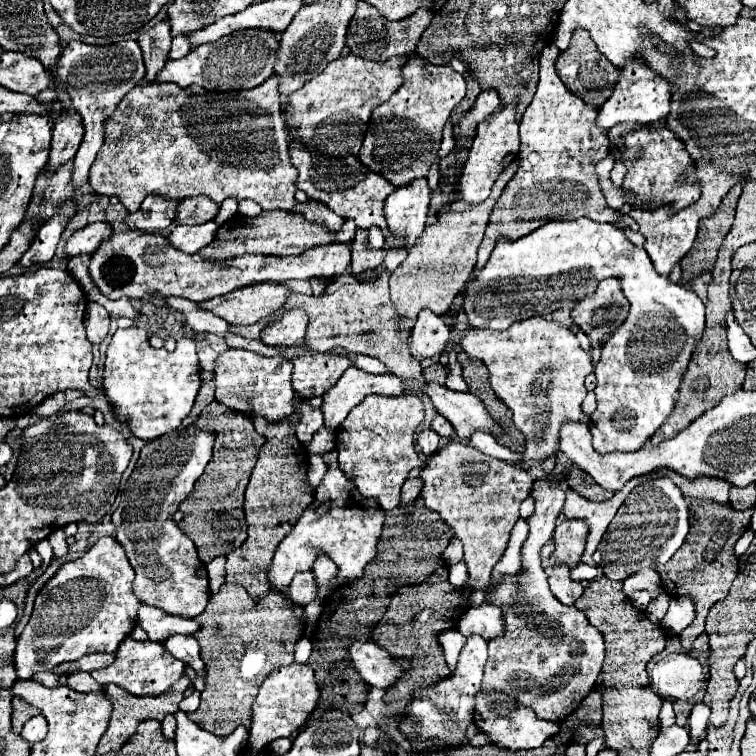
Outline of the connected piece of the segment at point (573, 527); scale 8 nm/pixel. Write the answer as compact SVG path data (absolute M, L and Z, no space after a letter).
M574 519L558 525L554 531L554 541L556 541L554 559L564 561L568 567L574 567L584 551L586 535L588 535L588 527L584 521Z

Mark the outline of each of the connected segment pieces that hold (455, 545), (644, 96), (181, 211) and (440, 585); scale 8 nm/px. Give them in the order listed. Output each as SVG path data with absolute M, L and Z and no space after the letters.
M453 537L446 548L446 551L444 551L444 559L446 559L448 565L454 565L454 563L462 561L463 557L463 544L458 538Z
M628 59L628 63L620 67L620 79L616 81L612 97L600 107L596 123L602 129L610 129L620 121L632 121L638 125L650 125L656 121L664 121L670 113L670 101L672 101L670 83L662 79L656 71L652 71L644 63L644 59Z
M204 195L188 197L188 199L182 199L182 203L178 205L176 223L178 225L208 223L208 221L214 221L214 217L218 215L218 209L220 209L220 205Z
M440 567L426 583L402 587L392 597L392 603L384 619L372 629L372 639L380 647L384 647L392 657L410 659L412 671L408 677L402 677L398 685L386 691L384 701L388 705L390 715L400 715L404 707L410 703L412 699L410 695L418 687L430 685L432 681L440 681L452 673L444 661L444 651L442 651L442 645L438 643L438 635L442 631L456 629L456 619L460 619L460 615L470 607L470 595L472 591L468 591L468 585L452 587L448 583L448 567Z

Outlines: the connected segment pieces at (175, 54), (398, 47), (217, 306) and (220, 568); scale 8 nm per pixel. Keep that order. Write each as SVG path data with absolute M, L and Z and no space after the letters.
M180 35L172 39L172 49L170 49L170 59L182 59L184 55L190 53L190 43L188 43L188 35Z
M358 1L356 13L350 19L350 25L348 25L348 31L346 31L346 45L350 47L350 51L354 55L360 55L364 59L376 59L376 61L388 61L392 57L412 55L416 51L416 43L418 43L420 35L430 25L432 17L434 17L432 11L418 9L414 15L410 15L406 19L390 21L384 15L380 15L380 11L376 7L372 7L364 1Z
M256 283L236 289L228 295L198 303L200 309L212 311L228 325L254 325L272 313L280 315L288 297L288 287L274 283Z
M216 557L206 565L208 579L210 579L210 593L214 595L216 589L220 589L226 583L226 569L224 569L226 557Z

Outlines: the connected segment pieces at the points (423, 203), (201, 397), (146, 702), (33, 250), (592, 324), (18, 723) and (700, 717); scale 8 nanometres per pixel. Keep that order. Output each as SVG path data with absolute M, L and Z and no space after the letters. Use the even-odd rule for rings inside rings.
M420 177L420 179L412 181L412 183L408 183L408 185L396 189L396 191L386 199L386 207L384 207L384 209L386 209L386 221L388 221L390 231L392 231L394 235L400 233L400 235L408 237L408 239L406 239L406 243L408 243L408 245L406 245L406 251L414 247L416 239L420 237L420 233L422 233L424 227L426 227L428 203L430 203L430 193L432 193L424 177ZM412 183L416 183L416 195L408 195L408 187L412 187Z
M210 381L210 383L202 383L202 387L200 387L200 391L198 391L198 397L196 397L196 403L194 403L190 415L184 419L184 425L190 427L190 425L198 419L198 415L202 413L202 409L204 409L206 405L210 405L212 401L214 401L214 383L212 383L212 381Z
M108 685L104 693L106 693L108 701L112 703L112 715L110 715L110 725L98 743L98 751L96 751L98 755L104 755L108 751L118 751L124 743L128 743L128 739L132 739L132 735L136 733L136 727L142 721L148 721L148 719L162 721L166 715L176 713L178 703L182 701L182 693L174 693L174 695L170 693L170 695L160 695L160 697L136 697L116 685Z
M64 203L64 207L60 209L60 215L54 215L54 219L46 221L36 239L32 241L30 249L22 255L22 259L18 261L20 267L32 267L32 265L42 265L42 263L48 263L54 253L56 253L56 245L60 241L60 235L64 231L64 227L68 225L68 221L72 219L74 215L74 207L72 203Z
M614 277L602 279L596 291L572 309L572 321L592 339L592 345L600 345L608 333L614 333L628 315L628 299L620 289L620 281Z
M12 697L12 729L16 731L16 733L20 733L22 731L22 727L24 727L24 723L28 721L28 719L32 719L34 715L40 715L40 711L36 709L36 707L32 707L30 703L26 703L24 699L20 699L20 697Z
M696 703L694 709L692 709L692 715L688 719L688 723L690 723L690 737L692 737L694 745L700 741L700 735L702 735L702 731L708 725L708 717L710 717L710 707L704 705L704 703Z

